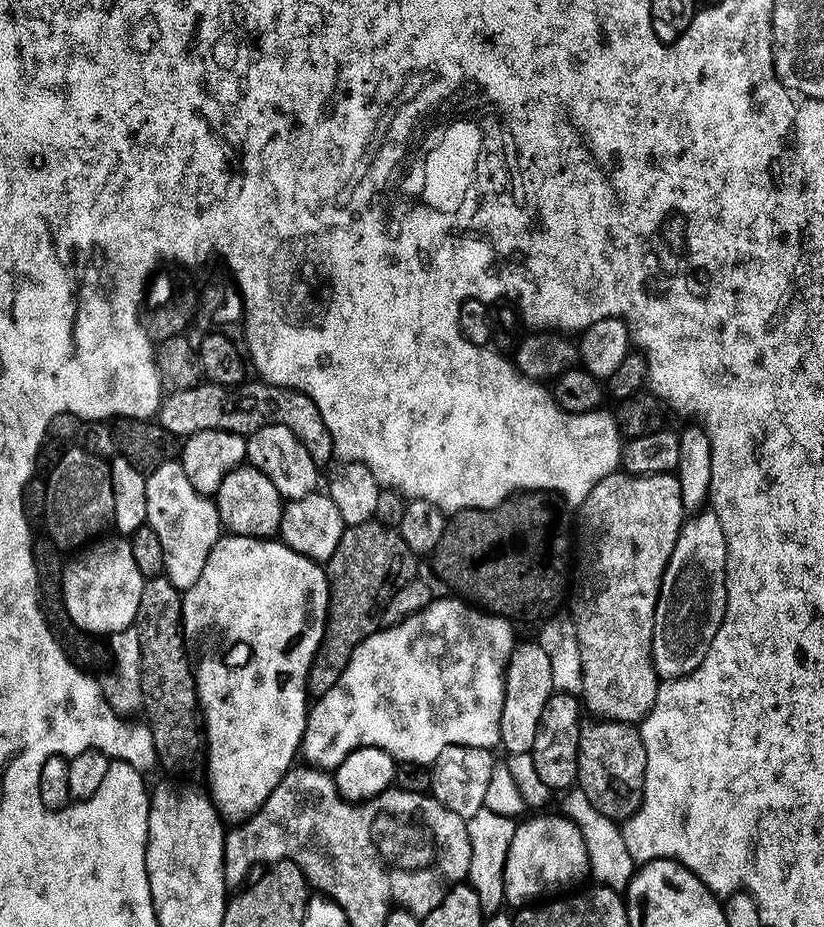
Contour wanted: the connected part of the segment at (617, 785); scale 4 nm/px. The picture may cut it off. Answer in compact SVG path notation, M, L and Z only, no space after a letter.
M592 722L580 733L580 774L579 787L590 798L590 802L606 818L617 822L627 822L640 811L644 802L644 779L648 769L648 751L644 739L640 737L640 728L631 724Z

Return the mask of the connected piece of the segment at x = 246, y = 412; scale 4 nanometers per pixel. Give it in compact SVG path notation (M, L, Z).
M248 382L240 386L239 390L205 384L206 386L180 390L172 396L167 395L161 404L158 422L177 438L190 438L203 431L209 425L209 417L214 412L220 412L218 421L212 424L215 431L238 433L242 437L252 435L265 424L279 423L294 430L295 436L302 441L310 456L314 458L317 468L325 469L332 460L335 461L333 436L330 435L317 404L307 396L307 393L262 382L255 383Z

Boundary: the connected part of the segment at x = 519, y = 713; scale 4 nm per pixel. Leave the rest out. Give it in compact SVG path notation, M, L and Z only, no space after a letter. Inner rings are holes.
M532 642L517 647L512 656L512 663L508 665L508 689L504 699L504 713L502 714L502 738L500 739L503 751L517 756L529 754L533 751L535 740L541 734L545 712L549 700L554 695L552 687L556 684L556 676L552 673L553 654L540 648L539 643Z

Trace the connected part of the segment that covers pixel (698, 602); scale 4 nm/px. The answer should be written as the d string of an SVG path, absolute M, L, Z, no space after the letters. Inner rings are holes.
M704 510L689 519L680 532L671 558L670 583L662 604L662 638L664 634L664 668L672 672L681 668L681 673L691 674L699 670L712 650L717 634L728 618L728 532L715 511Z

